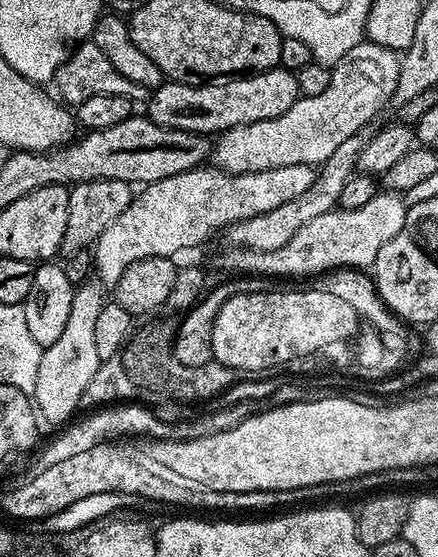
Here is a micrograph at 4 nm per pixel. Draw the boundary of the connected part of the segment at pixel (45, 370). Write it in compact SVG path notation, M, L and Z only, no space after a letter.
M99 281L79 283L74 289L70 316L66 319L66 328L62 328L62 336L58 336L54 344L43 347L38 364L38 380L34 380L34 392L31 395L35 409L43 421L45 418L48 422L64 424L80 410L79 400L82 392L101 363L97 345L94 344L94 324L97 323L98 314L106 303L104 293L105 287Z

